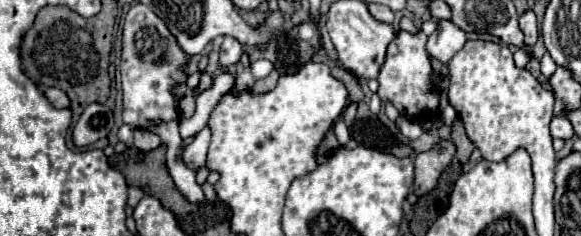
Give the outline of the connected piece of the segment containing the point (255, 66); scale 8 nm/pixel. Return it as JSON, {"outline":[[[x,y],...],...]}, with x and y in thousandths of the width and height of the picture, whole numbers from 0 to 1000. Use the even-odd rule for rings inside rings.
{"outline":[[[442,250],[439,267],[432,267],[432,309],[439,335],[453,335],[470,301],[470,275],[456,275],[456,250]]]}

